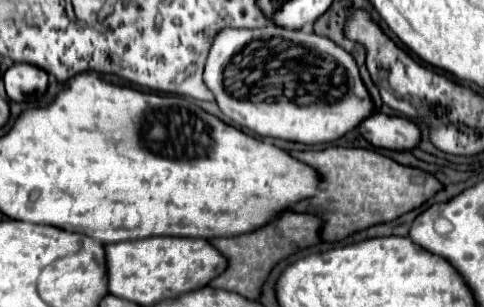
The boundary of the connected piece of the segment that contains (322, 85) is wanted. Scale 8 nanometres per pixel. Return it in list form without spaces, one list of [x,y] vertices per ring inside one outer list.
[[[222,29],[210,49],[204,81],[226,117],[262,137],[280,137],[306,145],[330,143],[356,129],[366,117],[370,117],[370,113],[374,113],[374,103],[350,53],[334,45],[328,37],[316,35],[308,29]]]

